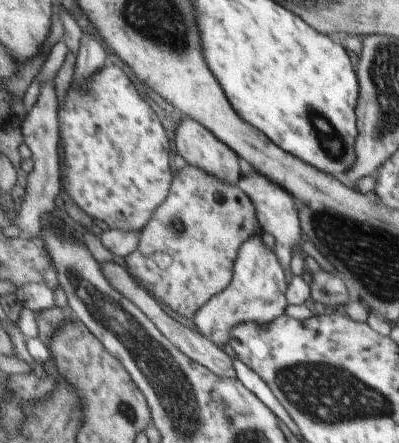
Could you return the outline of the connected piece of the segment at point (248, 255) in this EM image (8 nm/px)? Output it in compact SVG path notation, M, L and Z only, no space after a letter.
M262 226L254 232L238 250L238 260L234 264L230 284L210 298L209 303L196 313L193 323L204 338L208 338L216 347L230 344L233 339L233 329L238 324L254 322L254 324L271 324L286 311L286 276L280 268L276 253L262 242Z

